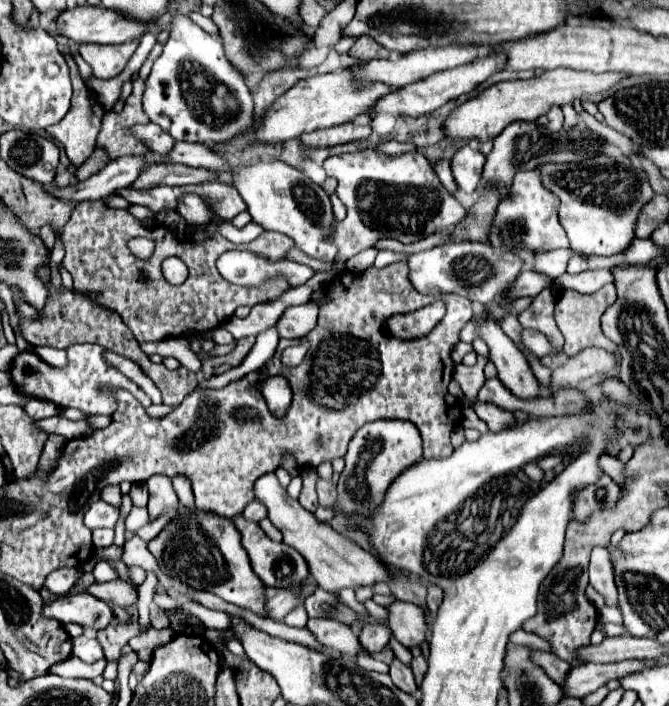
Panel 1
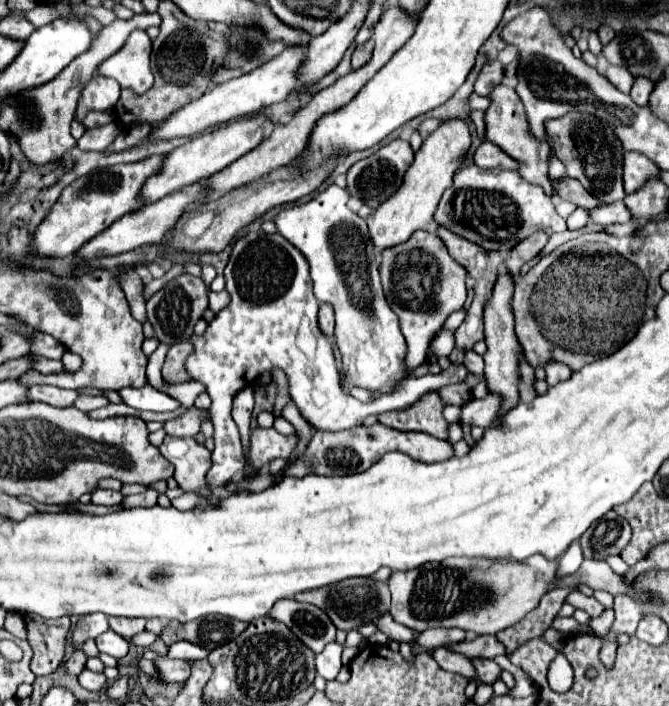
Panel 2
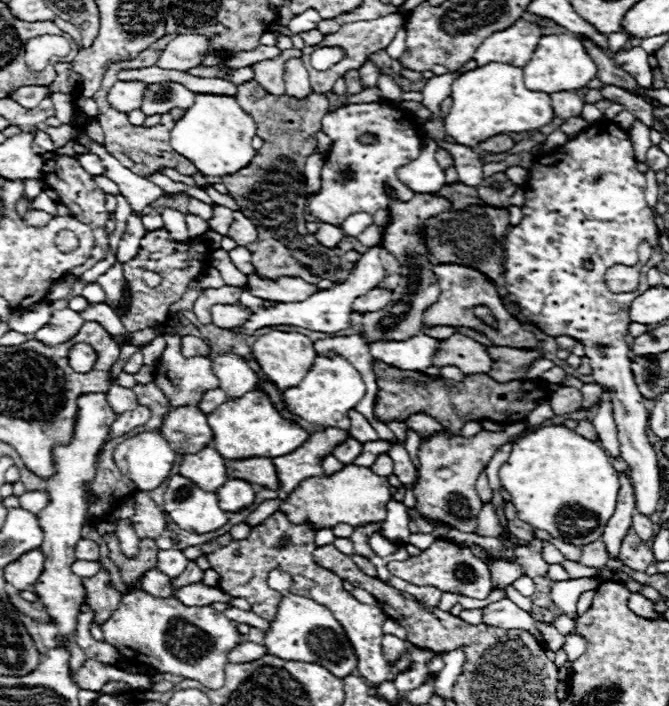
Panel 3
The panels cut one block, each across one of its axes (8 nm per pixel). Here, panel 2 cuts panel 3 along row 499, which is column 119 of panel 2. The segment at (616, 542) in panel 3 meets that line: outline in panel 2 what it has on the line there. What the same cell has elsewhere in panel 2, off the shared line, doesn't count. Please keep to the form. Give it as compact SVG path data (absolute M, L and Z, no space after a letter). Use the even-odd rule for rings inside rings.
M108 618L110 620L110 628L124 636L126 640L132 640L136 634L144 632L146 628L146 620L144 618Z

